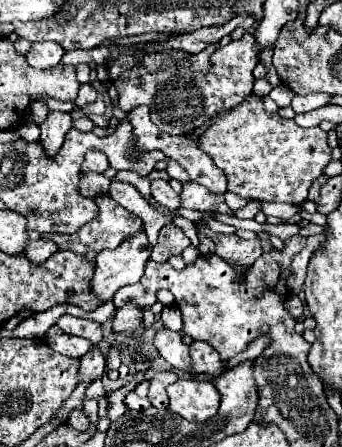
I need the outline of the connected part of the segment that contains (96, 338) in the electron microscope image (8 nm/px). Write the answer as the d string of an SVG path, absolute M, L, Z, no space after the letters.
M62 315L62 319L56 325L60 325L60 329L64 329L64 333L84 337L94 345L100 343L100 339L102 339L102 327L100 327L100 323L96 323L92 319L80 319L80 317L72 317L72 315Z

